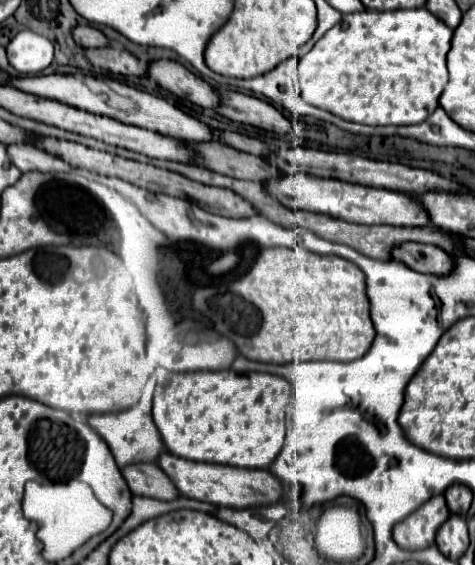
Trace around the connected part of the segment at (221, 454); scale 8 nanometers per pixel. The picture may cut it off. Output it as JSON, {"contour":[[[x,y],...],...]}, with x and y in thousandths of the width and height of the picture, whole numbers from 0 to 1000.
{"contour":[[[493,655],[387,658],[387,662],[341,658],[333,665],[324,701],[328,701],[324,704],[328,719],[320,722],[324,750],[333,754],[349,793],[379,811],[480,821],[501,828],[564,828],[598,789],[602,719],[615,708],[615,680],[602,669],[556,658],[497,662]]]}

